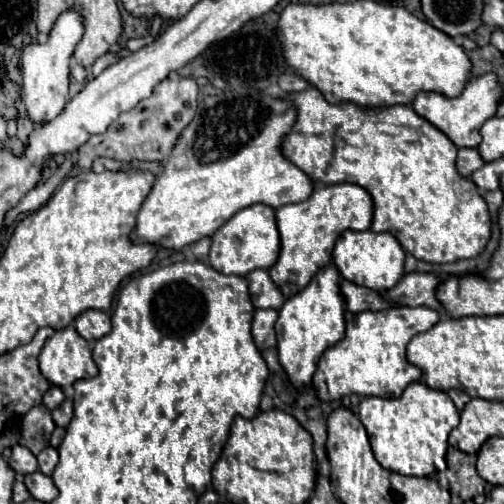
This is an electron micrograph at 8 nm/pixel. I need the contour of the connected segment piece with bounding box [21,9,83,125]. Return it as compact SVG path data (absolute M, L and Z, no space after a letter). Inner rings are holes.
M77 9L63 13L55 27L51 29L47 41L43 45L27 45L21 55L21 67L23 67L23 103L27 109L27 117L33 123L47 123L55 119L67 103L69 93L69 59L73 55L75 45L83 37L83 19Z

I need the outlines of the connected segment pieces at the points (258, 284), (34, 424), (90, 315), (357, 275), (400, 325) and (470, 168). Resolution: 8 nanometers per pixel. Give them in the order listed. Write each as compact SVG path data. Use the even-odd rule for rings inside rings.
M255 269L247 275L251 301L257 309L279 309L285 301L279 287L271 281L267 269Z
M37 405L23 417L23 431L19 435L19 445L27 447L33 455L41 453L51 439L55 423L45 405Z
M89 309L89 311L83 311L75 319L75 329L83 339L97 341L97 339L101 339L103 335L107 335L111 331L111 319L105 311Z
M345 231L333 249L333 263L337 265L343 279L363 285L375 291L387 291L399 283L403 277L405 251L399 245L397 237L391 233L375 233L375 231Z
M393 307L385 311L361 311L357 317L347 325L347 335L337 345L323 351L317 371L313 375L313 389L321 401L339 401L345 395L377 395L377 397L399 397L403 389L421 379L421 369L411 365L405 359L407 343L427 329L431 329L439 321L439 313L429 307Z
M459 149L457 155L457 169L463 177L469 177L473 171L477 171L479 167L483 167L485 161L479 157L477 149Z

